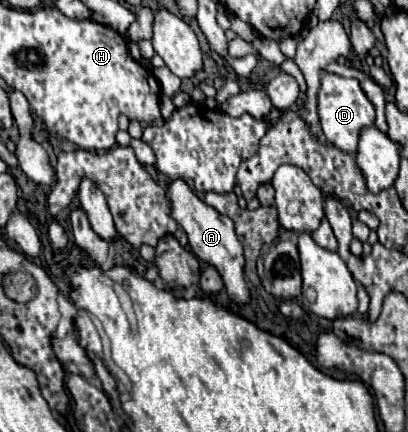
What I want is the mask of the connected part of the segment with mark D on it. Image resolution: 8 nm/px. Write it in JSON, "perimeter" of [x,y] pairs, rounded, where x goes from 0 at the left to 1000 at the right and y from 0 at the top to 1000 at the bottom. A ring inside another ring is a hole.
{"perimeter":[[[792,169],[787,178],[787,201],[782,201],[782,280],[787,280],[787,303],[792,313],[836,350],[846,354],[870,354],[875,350],[875,326],[880,326],[880,303],[890,294],[914,289],[919,280],[919,252],[890,206],[880,201],[880,188],[850,183],[821,169]]]}

